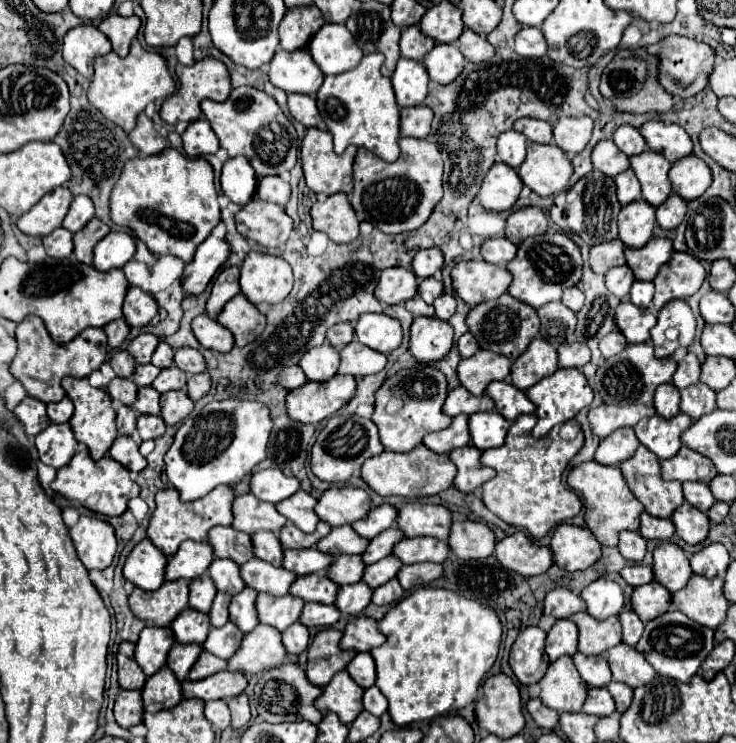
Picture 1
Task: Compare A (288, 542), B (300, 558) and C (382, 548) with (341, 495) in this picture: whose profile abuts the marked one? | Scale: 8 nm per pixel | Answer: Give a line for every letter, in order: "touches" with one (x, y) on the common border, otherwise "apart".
A: touches (326, 522)
B: apart
C: apart

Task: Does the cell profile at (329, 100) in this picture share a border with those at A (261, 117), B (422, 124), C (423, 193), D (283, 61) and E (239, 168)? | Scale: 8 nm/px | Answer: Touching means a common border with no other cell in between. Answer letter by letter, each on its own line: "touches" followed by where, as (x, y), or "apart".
A: apart
B: touches (399, 123)
C: touches (379, 156)
D: touches (320, 86)
E: apart

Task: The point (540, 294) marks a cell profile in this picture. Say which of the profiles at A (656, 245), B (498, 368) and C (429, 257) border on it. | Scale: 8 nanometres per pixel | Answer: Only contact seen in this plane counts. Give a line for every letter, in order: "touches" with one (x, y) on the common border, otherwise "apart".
A: apart
B: apart
C: apart

